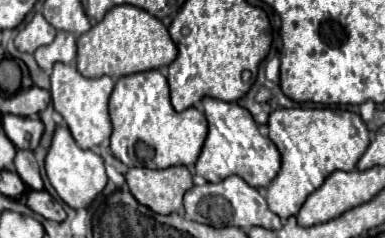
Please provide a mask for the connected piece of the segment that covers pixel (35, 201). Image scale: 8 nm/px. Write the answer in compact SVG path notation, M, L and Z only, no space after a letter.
M29 190L25 194L25 200L27 200L27 206L31 206L31 210L41 214L43 218L55 220L55 222L65 220L63 206L47 190Z

